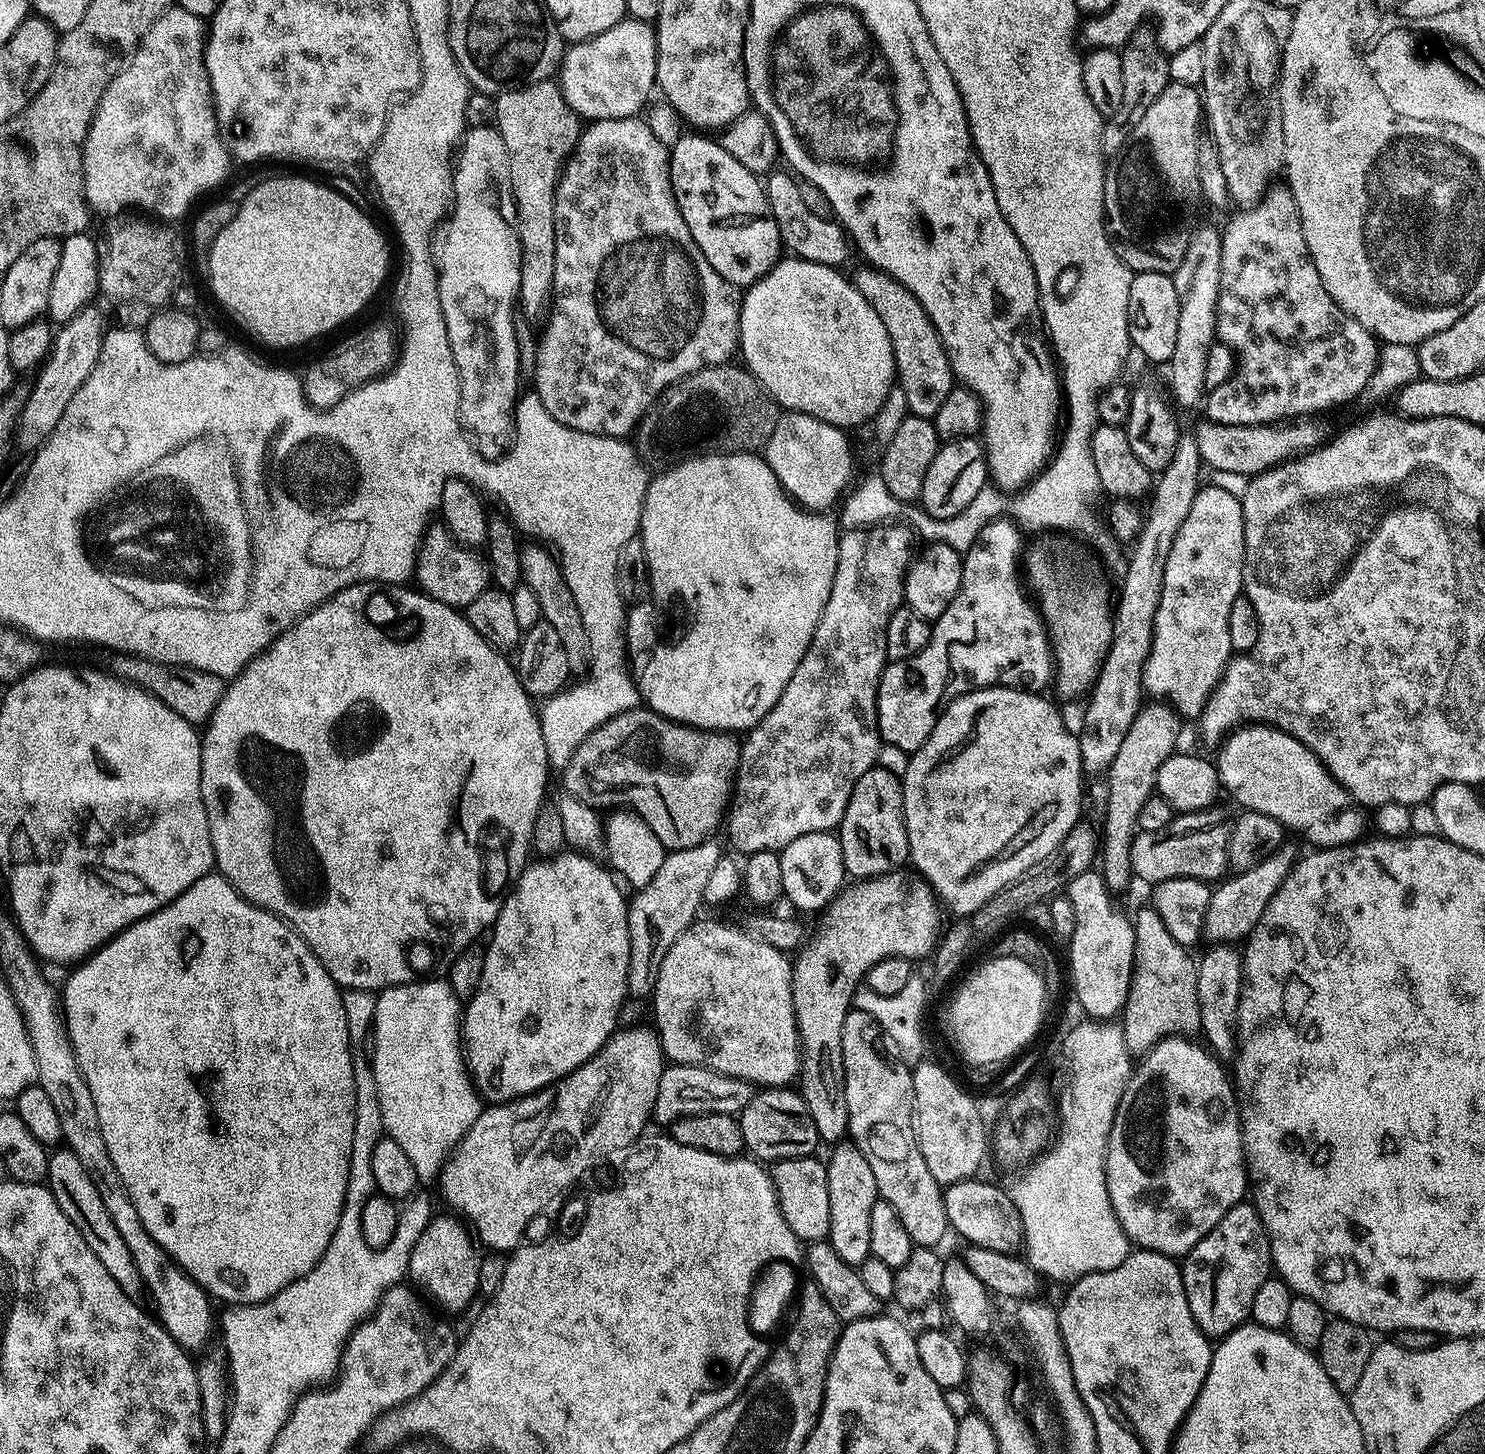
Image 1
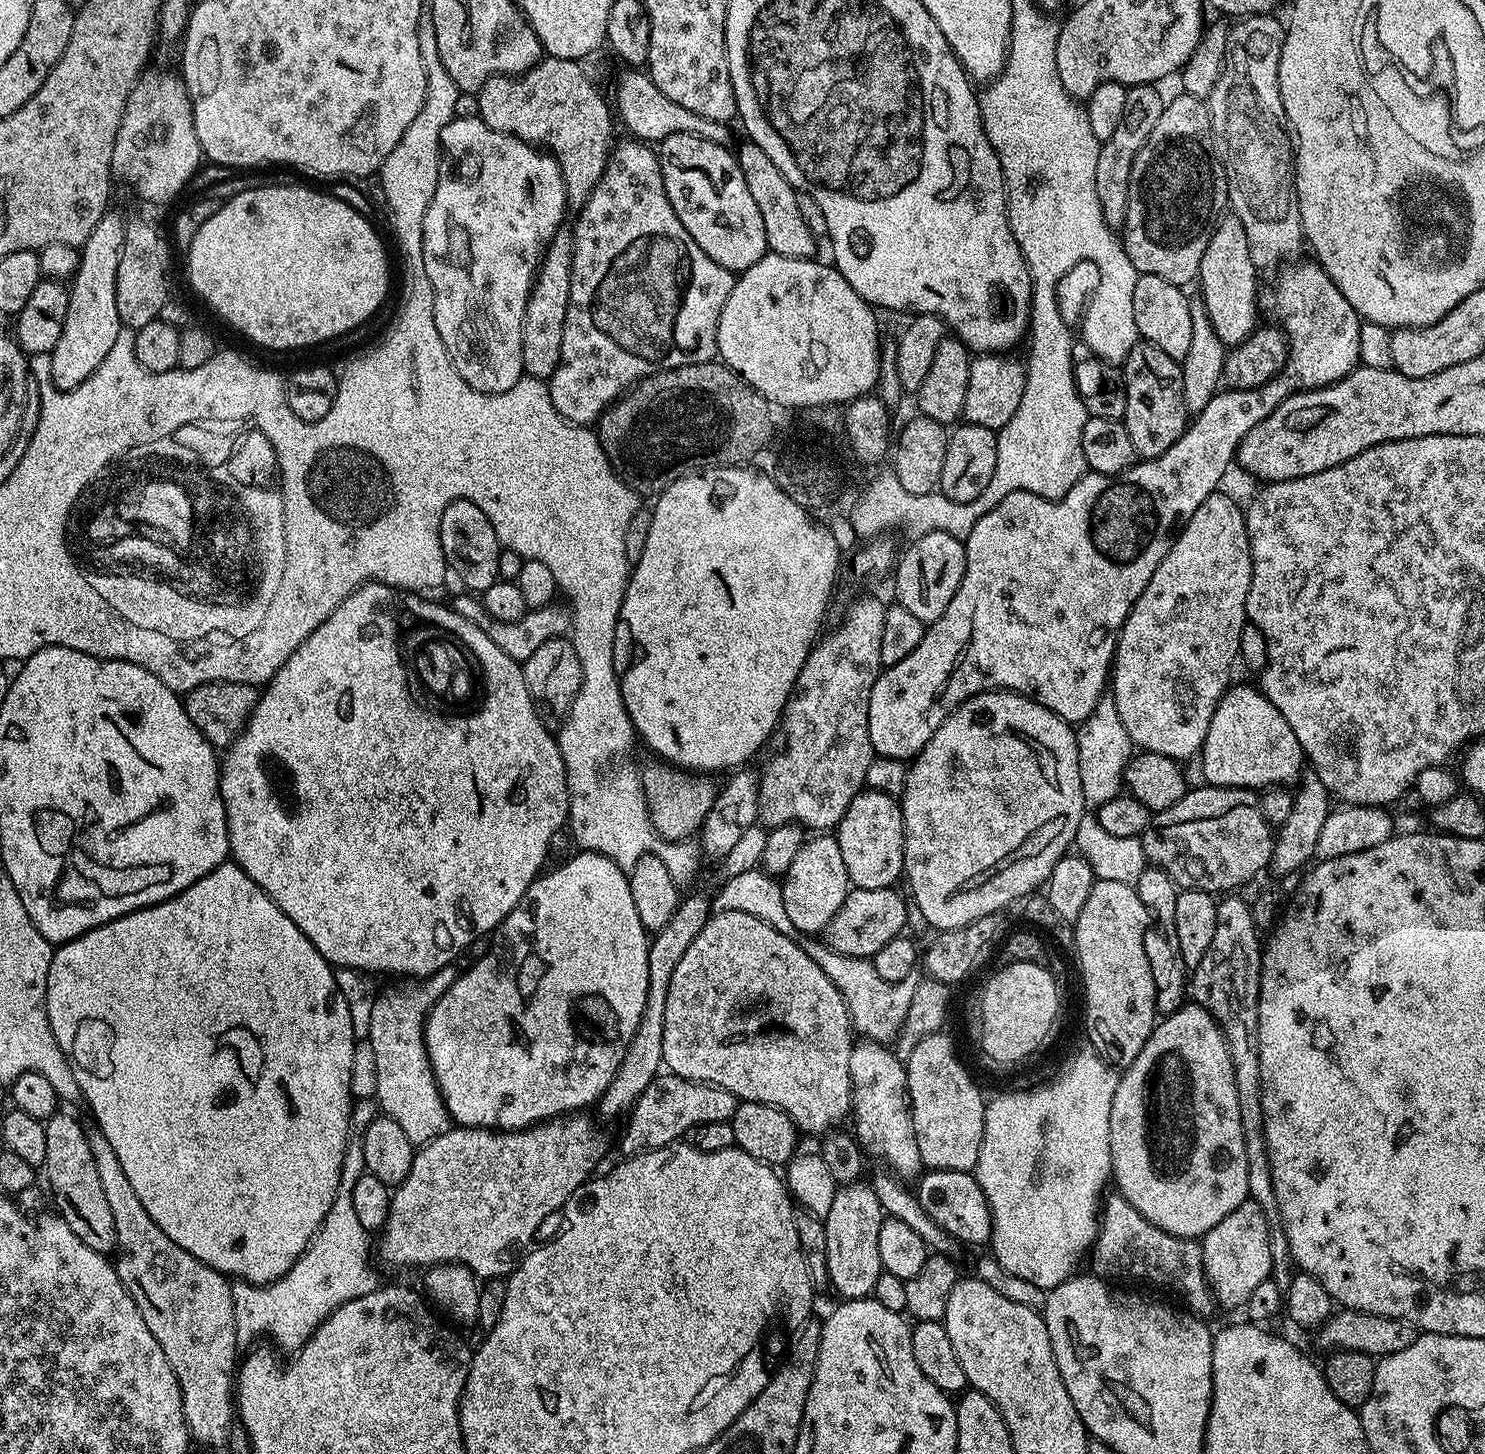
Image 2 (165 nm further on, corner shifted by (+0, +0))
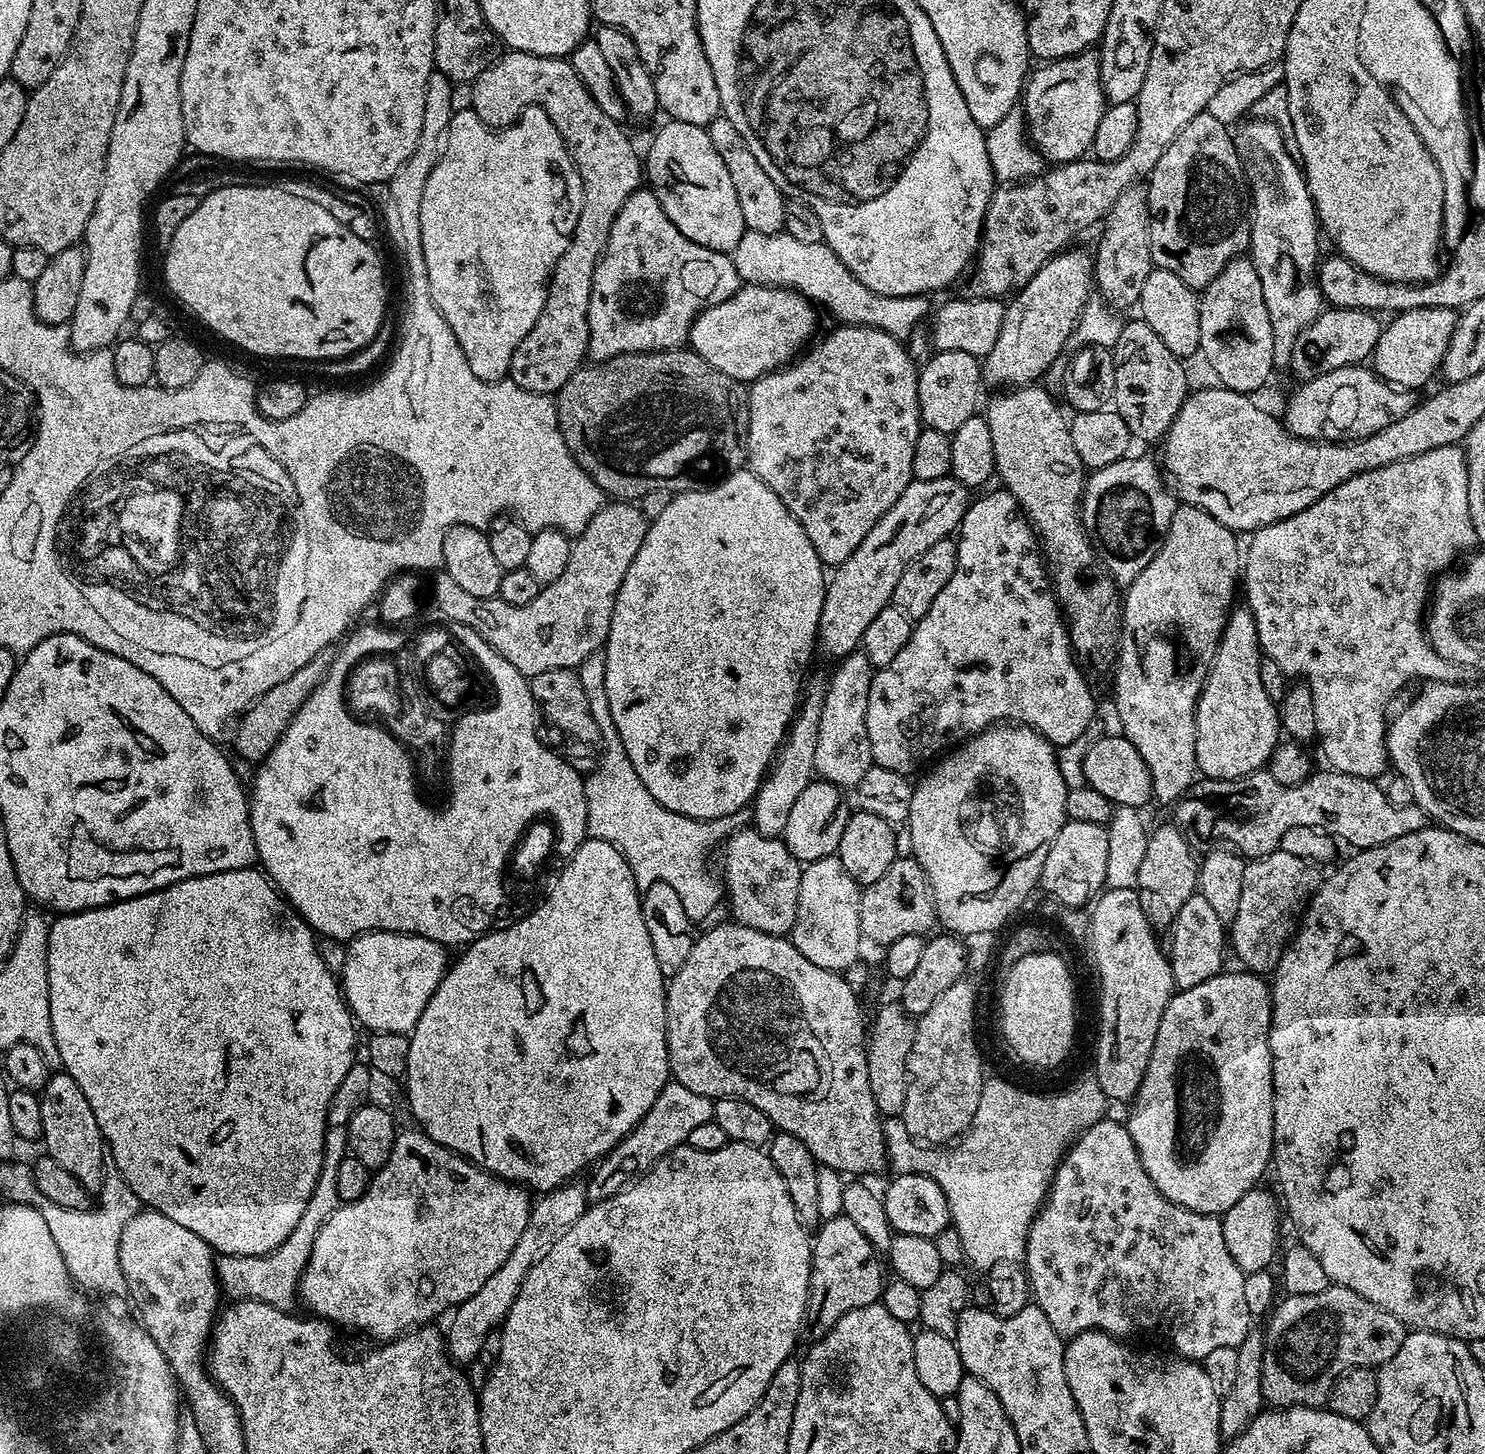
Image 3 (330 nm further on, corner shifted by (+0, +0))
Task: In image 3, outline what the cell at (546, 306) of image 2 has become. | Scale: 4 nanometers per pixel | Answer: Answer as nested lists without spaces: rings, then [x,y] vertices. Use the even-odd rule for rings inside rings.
[[[505,51],[482,74],[471,81],[474,90],[472,111],[490,128],[505,128],[519,118],[524,108],[546,110],[550,122],[558,126],[570,158],[582,178],[584,205],[576,223],[566,254],[556,260],[552,278],[548,282],[546,306],[538,314],[538,322],[530,334],[518,342],[514,358],[510,358],[508,376],[522,390],[555,394],[585,363],[588,356],[588,311],[590,286],[594,270],[610,238],[618,210],[642,184],[642,156],[636,153],[630,137],[624,133],[624,124],[610,118],[590,98],[590,90],[578,78],[574,66],[558,56],[539,56],[529,52]]]

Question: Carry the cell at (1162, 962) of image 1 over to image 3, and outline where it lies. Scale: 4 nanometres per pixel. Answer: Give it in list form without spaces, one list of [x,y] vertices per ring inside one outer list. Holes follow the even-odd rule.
[[[1169,822],[1161,828],[1147,833],[1145,854],[1138,869],[1137,885],[1144,911],[1149,914],[1182,910],[1186,898],[1198,892],[1198,856],[1192,853],[1189,837],[1175,823]]]

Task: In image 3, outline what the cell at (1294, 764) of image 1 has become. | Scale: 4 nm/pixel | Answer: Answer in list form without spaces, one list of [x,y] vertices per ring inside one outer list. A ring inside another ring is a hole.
[[[1247,606],[1233,607],[1228,613],[1224,633],[1220,635],[1220,645],[1208,668],[1204,689],[1196,703],[1196,766],[1201,777],[1209,780],[1237,780],[1261,771],[1267,765],[1272,752],[1282,740],[1278,704],[1267,696],[1259,677],[1262,659],[1258,642],[1258,626]]]

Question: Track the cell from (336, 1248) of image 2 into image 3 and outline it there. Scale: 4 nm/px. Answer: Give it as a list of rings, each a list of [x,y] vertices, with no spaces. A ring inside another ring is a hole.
[[[334,1126],[326,1130],[324,1135],[324,1153],[322,1154],[322,1170],[318,1182],[314,1186],[314,1194],[310,1194],[310,1202],[306,1210],[302,1210],[302,1218],[298,1218],[298,1226],[290,1230],[290,1236],[282,1246],[278,1246],[273,1252],[268,1252],[265,1256],[220,1256],[216,1260],[216,1279],[219,1280],[220,1286],[225,1297],[237,1300],[257,1300],[266,1302],[275,1308],[291,1309],[292,1303],[297,1303],[298,1289],[300,1286],[300,1275],[306,1270],[306,1262],[310,1258],[310,1250],[314,1246],[314,1238],[318,1238],[318,1230],[334,1214],[334,1210],[341,1205],[338,1198],[338,1166],[342,1166],[342,1158],[349,1155],[348,1150],[348,1130],[342,1126]]]

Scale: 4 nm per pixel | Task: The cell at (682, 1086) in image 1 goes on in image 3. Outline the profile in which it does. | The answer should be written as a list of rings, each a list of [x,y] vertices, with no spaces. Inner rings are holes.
[[[675,1082],[665,1084],[658,1098],[654,1098],[654,1106],[646,1110],[638,1126],[634,1126],[634,1130],[630,1130],[630,1134],[626,1134],[618,1146],[610,1149],[607,1156],[595,1165],[596,1173],[587,1177],[589,1201],[605,1200],[618,1194],[621,1188],[628,1187],[649,1172],[670,1149],[681,1147],[697,1126],[713,1120],[713,1103],[713,1097],[694,1094],[694,1090],[689,1090],[687,1086]]]

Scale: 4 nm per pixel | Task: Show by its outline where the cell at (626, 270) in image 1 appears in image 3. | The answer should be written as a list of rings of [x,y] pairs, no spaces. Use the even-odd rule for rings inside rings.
[[[641,186],[636,189],[634,194],[630,194],[630,198],[622,206],[622,210],[618,210],[618,218],[614,218],[610,238],[606,242],[604,252],[594,270],[594,282],[590,286],[590,310],[588,311],[588,329],[590,330],[588,356],[593,361],[603,362],[627,352],[665,352],[668,348],[685,347],[688,344],[688,335],[692,329],[692,324],[697,316],[710,306],[718,306],[722,302],[726,302],[726,298],[730,298],[741,287],[742,281],[738,270],[732,265],[731,255],[715,252],[706,246],[698,246],[698,242],[690,242],[690,238],[686,238],[686,234],[682,234],[682,230],[678,230],[678,226],[674,226],[674,222],[670,222],[670,218],[666,218],[666,210],[662,210],[662,206],[651,187]]]

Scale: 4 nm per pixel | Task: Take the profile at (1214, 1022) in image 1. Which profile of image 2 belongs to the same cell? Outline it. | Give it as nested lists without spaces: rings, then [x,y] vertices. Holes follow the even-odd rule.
[[[1228,894],[1217,903],[1216,921],[1214,922],[1214,938],[1210,942],[1210,947],[1206,950],[1206,954],[1202,958],[1202,962],[1198,962],[1196,968],[1191,969],[1192,988],[1190,984],[1190,996],[1197,1004],[1201,1004],[1209,1014],[1216,1019],[1216,1025],[1222,1030],[1224,1041],[1228,1047],[1230,1054],[1230,1062],[1234,1066],[1234,1090],[1238,1090],[1238,1114],[1242,1114],[1242,1134],[1244,1135],[1244,1145],[1246,1146],[1246,1186],[1248,1187],[1248,1199],[1258,1202],[1258,1206],[1262,1206],[1262,1214],[1266,1214],[1266,1222],[1270,1230],[1270,1258],[1272,1259],[1271,1279],[1275,1280],[1278,1287],[1283,1290],[1290,1286],[1294,1275],[1294,1265],[1292,1255],[1290,1254],[1290,1242],[1286,1238],[1286,1230],[1282,1222],[1282,1214],[1278,1210],[1278,1196],[1274,1194],[1274,1178],[1270,1170],[1270,1154],[1266,1150],[1266,1138],[1264,1137],[1264,1119],[1262,1118],[1262,1066],[1258,1062],[1258,1002],[1260,1001],[1260,957],[1262,955],[1262,936],[1256,927],[1254,918],[1252,917],[1252,904],[1244,901],[1242,897],[1236,896],[1240,894]]]

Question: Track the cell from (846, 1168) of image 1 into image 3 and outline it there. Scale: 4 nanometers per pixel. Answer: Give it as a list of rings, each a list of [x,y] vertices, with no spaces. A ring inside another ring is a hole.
[[[843,1214],[823,1221],[812,1240],[812,1269],[808,1287],[808,1305],[802,1329],[803,1339],[815,1342],[823,1338],[850,1310],[877,1303],[884,1291],[886,1272],[872,1243]]]

